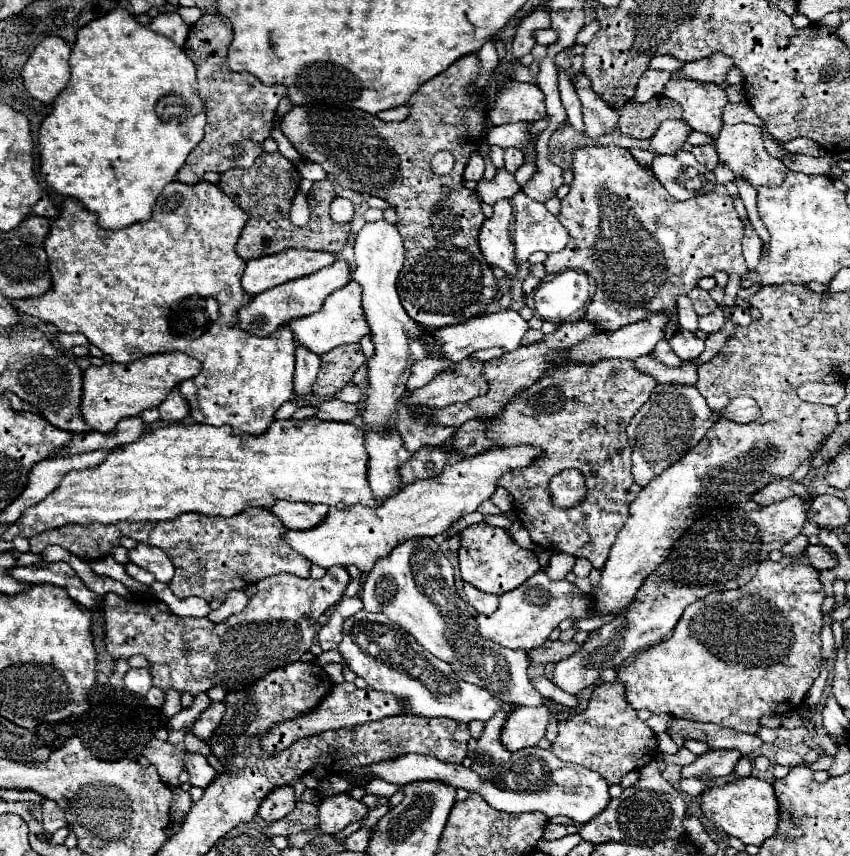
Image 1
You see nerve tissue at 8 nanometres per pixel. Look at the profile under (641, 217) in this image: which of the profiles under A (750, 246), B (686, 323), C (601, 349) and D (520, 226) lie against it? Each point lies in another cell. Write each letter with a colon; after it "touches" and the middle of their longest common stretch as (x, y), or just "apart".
A: touches (742, 247)
B: touches (676, 301)
C: touches (635, 322)
D: touches (568, 235)

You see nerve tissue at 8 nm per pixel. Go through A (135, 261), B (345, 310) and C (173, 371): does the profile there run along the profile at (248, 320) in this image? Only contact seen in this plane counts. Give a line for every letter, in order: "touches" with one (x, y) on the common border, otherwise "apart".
A: touches (250, 331)
B: touches (323, 302)
C: apart

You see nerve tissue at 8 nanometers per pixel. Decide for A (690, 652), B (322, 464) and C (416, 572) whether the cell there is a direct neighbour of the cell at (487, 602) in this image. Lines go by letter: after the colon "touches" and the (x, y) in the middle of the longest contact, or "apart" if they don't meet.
A: apart
B: apart
C: touches (471, 606)

